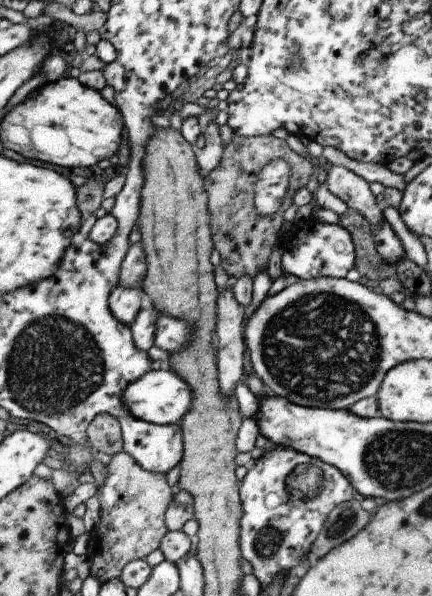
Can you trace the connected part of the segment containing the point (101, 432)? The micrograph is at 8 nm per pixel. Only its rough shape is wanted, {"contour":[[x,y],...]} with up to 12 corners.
{"contour":[[98,414],[85,433],[111,456],[125,451],[121,421]]}

